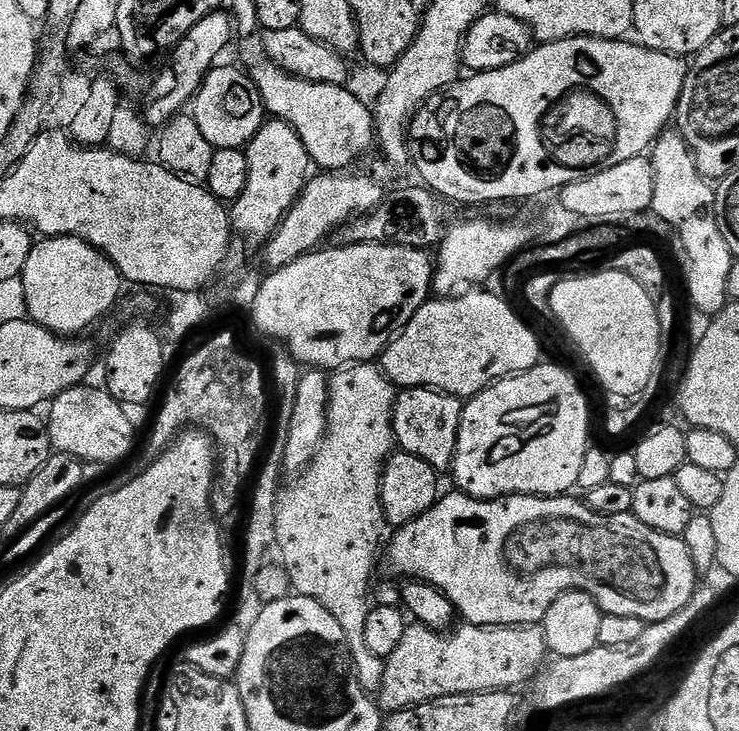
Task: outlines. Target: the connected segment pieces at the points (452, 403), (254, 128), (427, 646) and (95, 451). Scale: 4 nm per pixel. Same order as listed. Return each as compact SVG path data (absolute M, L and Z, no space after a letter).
M405 388L397 395L392 411L392 432L399 451L409 452L422 462L430 462L437 473L451 469L458 446L458 430L462 422L465 401L459 396L448 396L435 388Z
M213 68L202 82L190 108L191 115L198 122L198 130L202 130L202 138L206 138L206 142L210 142L213 149L244 148L252 141L254 134L258 134L266 119L259 90L247 71L237 68Z
M412 622L405 627L402 642L398 642L395 650L383 661L382 671L378 676L378 703L385 713L401 712L403 708L412 708L416 704L425 704L434 698L454 694L516 690L519 684L527 685L541 671L540 663L546 657L543 627L483 628L467 622L459 626L451 630L433 630L425 624Z
M77 386L58 394L47 409L46 423L52 447L91 464L116 464L132 448L132 424L128 421L125 405L116 400L103 387Z

